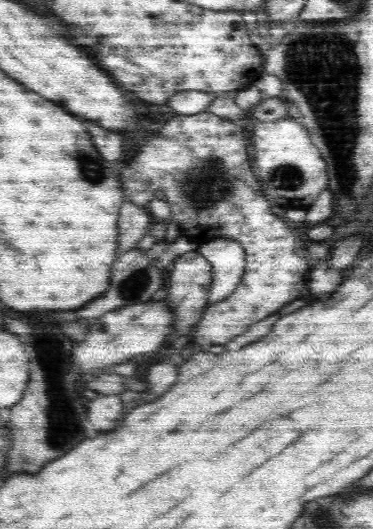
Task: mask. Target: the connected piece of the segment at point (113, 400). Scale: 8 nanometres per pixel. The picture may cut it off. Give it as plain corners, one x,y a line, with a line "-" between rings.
99,395
97,399
90,402
87,413
94,429
104,433
120,427
125,415
124,403
118,395

